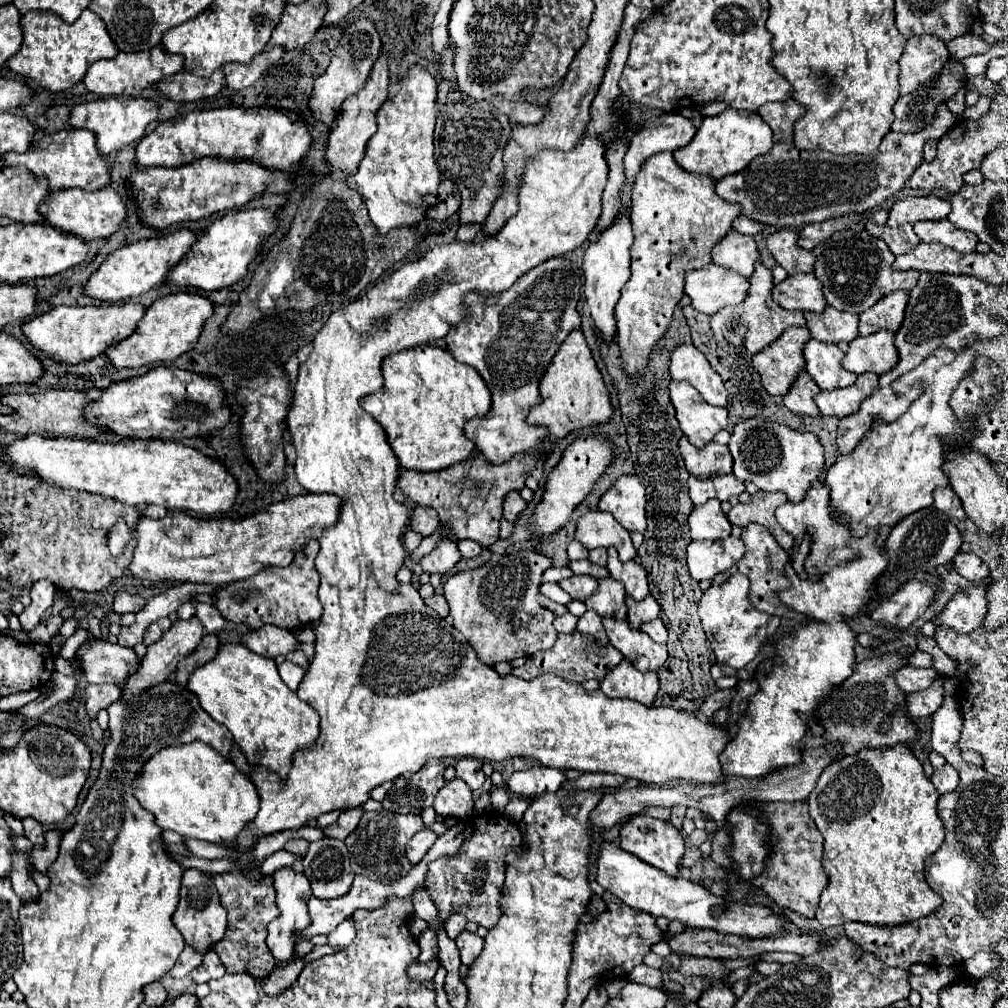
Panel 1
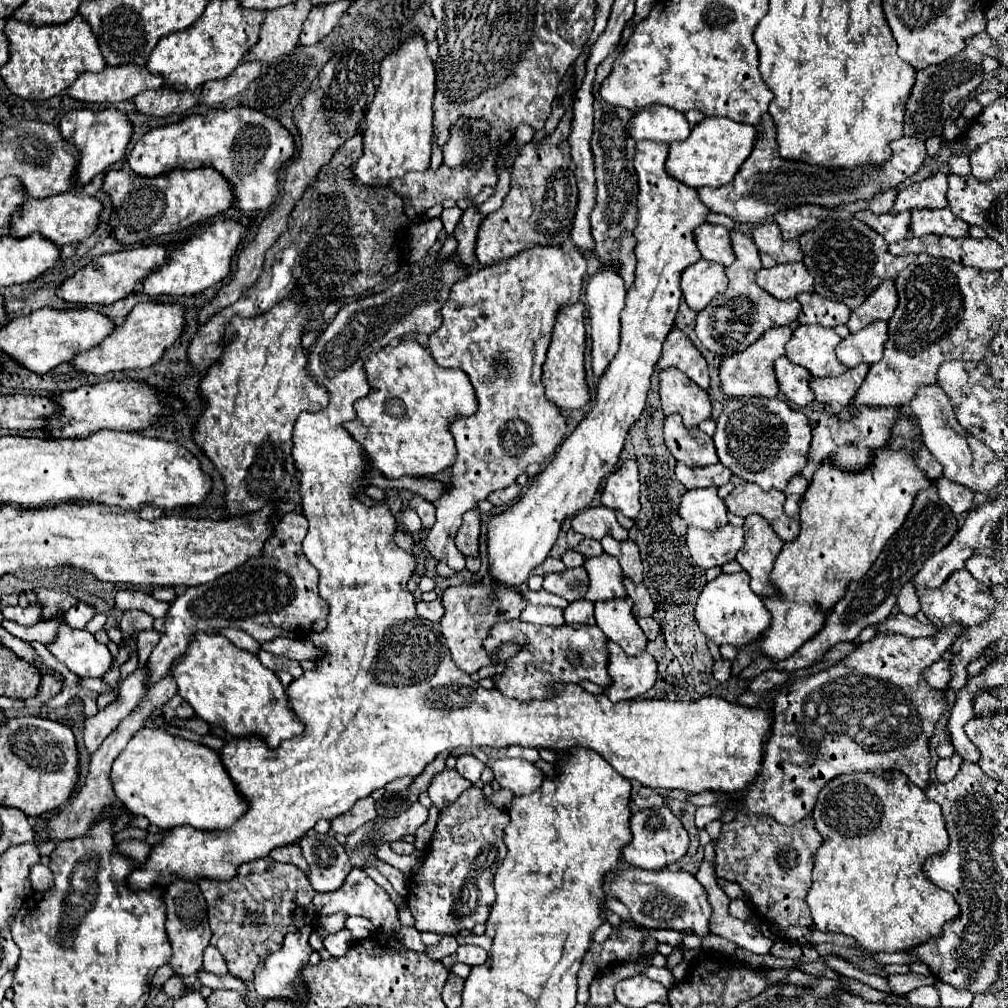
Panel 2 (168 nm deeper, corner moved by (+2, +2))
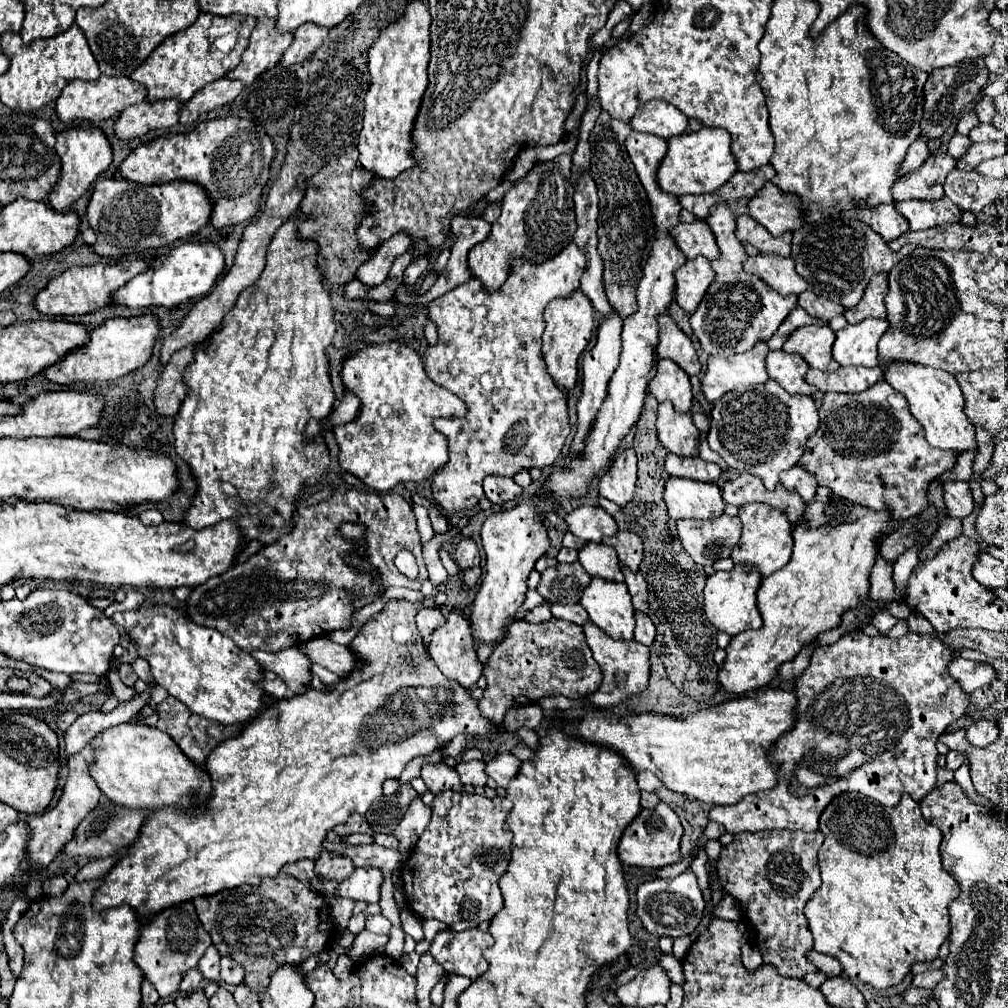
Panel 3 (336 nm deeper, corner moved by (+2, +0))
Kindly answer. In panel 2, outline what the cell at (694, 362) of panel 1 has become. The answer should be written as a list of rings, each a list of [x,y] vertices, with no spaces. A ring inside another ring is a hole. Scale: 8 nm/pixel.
[[[675,325],[663,343],[663,353],[659,359],[659,369],[669,369],[669,367],[681,369],[701,389],[709,387],[707,361],[695,349],[695,345],[689,341],[689,337]]]

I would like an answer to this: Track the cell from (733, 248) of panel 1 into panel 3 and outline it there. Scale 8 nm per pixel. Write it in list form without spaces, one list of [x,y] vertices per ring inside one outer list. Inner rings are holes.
[[[707,221],[679,223],[677,227],[673,227],[673,239],[681,247],[681,251],[687,255],[687,259],[703,255],[709,261],[713,261],[721,255],[715,235],[711,227],[707,225]]]

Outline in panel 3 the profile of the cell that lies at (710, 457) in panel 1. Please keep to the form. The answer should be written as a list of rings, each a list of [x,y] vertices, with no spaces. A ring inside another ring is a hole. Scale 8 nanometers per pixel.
[[[669,401],[659,403],[657,431],[661,445],[679,457],[699,457],[701,431],[693,425],[689,413],[677,413]]]

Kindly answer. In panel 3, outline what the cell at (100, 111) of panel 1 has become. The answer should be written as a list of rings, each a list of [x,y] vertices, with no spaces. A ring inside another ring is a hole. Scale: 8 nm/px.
[[[79,125],[79,127],[69,127],[57,135],[57,155],[61,157],[61,181],[57,183],[57,189],[49,195],[49,205],[57,207],[59,211],[67,211],[89,187],[91,183],[109,169],[113,161],[113,149],[109,139],[99,127],[93,125]]]

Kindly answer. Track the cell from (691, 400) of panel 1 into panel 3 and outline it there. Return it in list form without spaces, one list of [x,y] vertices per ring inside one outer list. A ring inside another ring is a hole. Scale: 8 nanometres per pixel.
[[[669,359],[657,361],[657,375],[649,383],[649,391],[659,403],[665,399],[673,403],[675,411],[689,413],[693,407],[693,391],[689,375]]]

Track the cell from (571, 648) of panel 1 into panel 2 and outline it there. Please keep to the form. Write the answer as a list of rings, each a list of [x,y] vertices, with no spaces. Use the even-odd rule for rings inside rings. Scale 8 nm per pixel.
[[[519,619],[505,621],[493,625],[487,639],[483,641],[485,651],[495,657],[497,649],[503,643],[515,643],[521,649],[505,659],[505,671],[499,675],[493,675],[493,685],[503,695],[531,701],[531,699],[549,699],[553,693],[553,683],[579,683],[583,679],[597,683],[601,687],[609,685],[609,673],[607,673],[607,659],[609,653],[605,649],[605,633],[597,625],[561,625],[561,627],[549,627],[549,625],[531,625],[523,623]]]

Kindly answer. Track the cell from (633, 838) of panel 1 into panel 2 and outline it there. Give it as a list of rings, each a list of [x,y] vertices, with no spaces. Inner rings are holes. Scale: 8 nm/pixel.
[[[669,807],[661,809],[641,809],[631,815],[631,833],[633,839],[627,847],[623,847],[623,859],[639,869],[663,869],[667,863],[679,861],[689,847],[687,831],[681,821],[669,811]]]

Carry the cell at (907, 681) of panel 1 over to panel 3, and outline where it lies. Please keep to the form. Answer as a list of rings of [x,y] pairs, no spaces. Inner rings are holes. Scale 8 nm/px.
[[[955,657],[949,667],[947,673],[953,677],[953,681],[965,691],[971,693],[983,685],[989,685],[995,679],[995,669],[989,663],[981,663],[981,661],[969,661],[963,657]]]

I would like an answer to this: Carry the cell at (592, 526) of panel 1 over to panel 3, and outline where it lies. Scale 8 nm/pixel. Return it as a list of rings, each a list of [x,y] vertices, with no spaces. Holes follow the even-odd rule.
[[[589,505],[575,507],[565,517],[565,521],[573,535],[593,543],[601,543],[603,535],[613,535],[619,531],[615,519],[609,513],[605,513],[601,507],[589,507]]]

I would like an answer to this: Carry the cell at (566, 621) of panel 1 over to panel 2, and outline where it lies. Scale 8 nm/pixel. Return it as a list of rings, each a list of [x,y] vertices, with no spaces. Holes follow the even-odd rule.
[[[527,605],[525,611],[521,611],[519,619],[533,625],[563,625],[565,623],[561,609],[541,607],[541,605]]]

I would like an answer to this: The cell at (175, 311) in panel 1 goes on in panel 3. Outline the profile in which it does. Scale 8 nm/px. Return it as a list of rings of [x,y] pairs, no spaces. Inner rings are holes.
[[[153,315],[107,319],[103,325],[95,327],[91,331],[91,339],[85,347],[71,351],[67,357],[63,357],[59,361],[59,371],[57,371],[57,363],[53,367],[45,369],[45,377],[59,385],[119,379],[127,373],[143,367],[151,359],[153,345],[159,337],[159,331],[161,331],[159,319]]]

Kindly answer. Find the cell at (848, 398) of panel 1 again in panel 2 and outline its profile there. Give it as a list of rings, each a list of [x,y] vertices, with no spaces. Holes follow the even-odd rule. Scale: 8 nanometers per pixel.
[[[859,363],[853,369],[847,369],[839,377],[813,377],[809,387],[815,391],[817,401],[827,405],[841,405],[849,403],[853,395],[857,395],[861,383],[865,381],[865,375],[869,371],[867,363]]]

